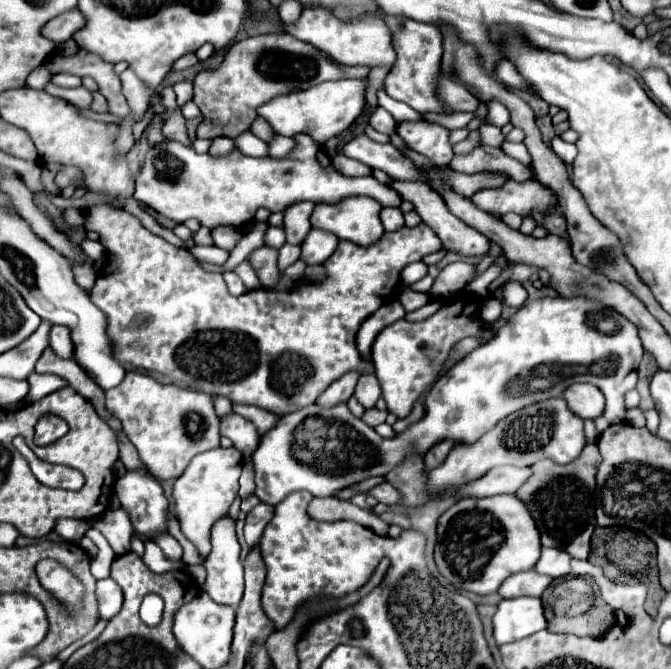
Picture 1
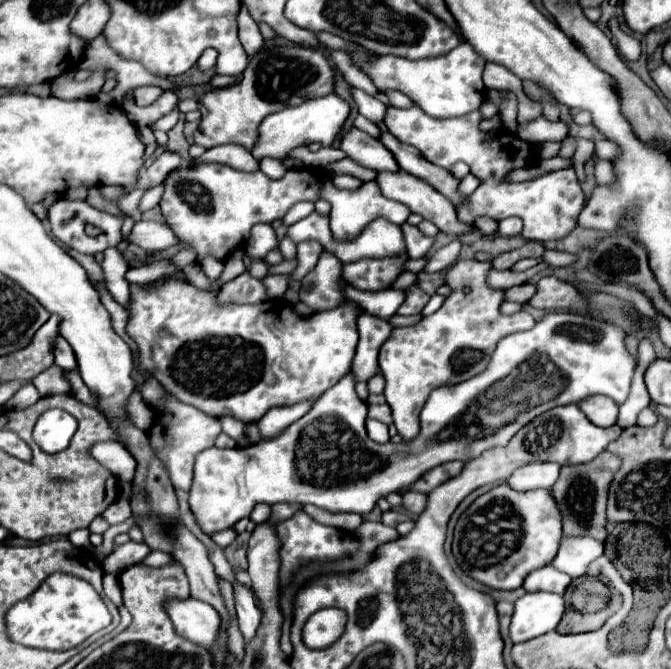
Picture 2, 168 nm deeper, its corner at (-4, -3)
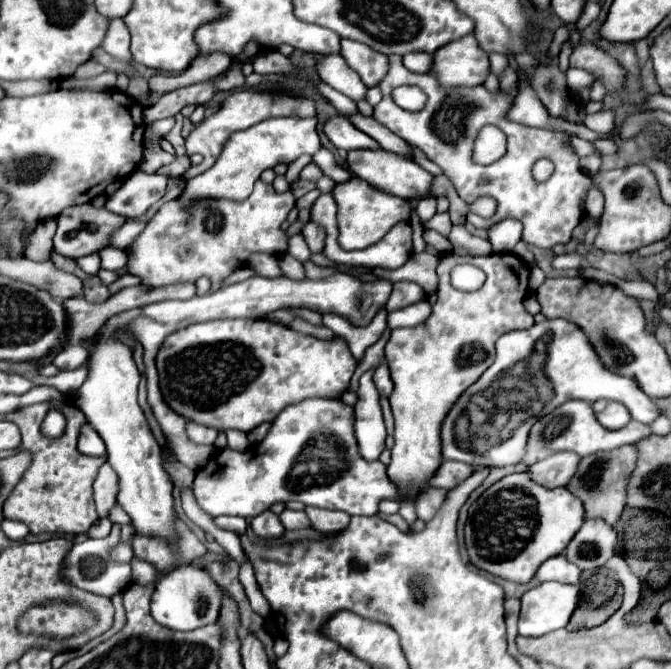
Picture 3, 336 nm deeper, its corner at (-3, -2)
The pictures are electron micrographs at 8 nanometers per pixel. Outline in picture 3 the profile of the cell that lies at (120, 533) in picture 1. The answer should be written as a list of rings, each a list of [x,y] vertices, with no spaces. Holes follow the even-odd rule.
[[[108,518],[99,519],[88,530],[88,536],[93,539],[103,539],[111,533],[112,522]]]

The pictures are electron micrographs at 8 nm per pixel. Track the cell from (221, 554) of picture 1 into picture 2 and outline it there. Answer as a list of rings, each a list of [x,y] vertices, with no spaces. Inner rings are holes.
[[[234,580],[232,582],[232,588],[234,588],[234,602],[236,602],[236,614],[238,614],[238,622],[240,622],[240,630],[244,634],[246,640],[250,640],[258,628],[258,622],[260,622],[260,610],[256,608],[254,604],[254,596],[252,596],[252,590]]]

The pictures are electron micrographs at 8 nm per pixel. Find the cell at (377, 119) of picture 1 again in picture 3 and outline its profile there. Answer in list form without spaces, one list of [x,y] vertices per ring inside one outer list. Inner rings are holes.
[[[331,53],[325,55],[321,61],[315,63],[315,69],[319,73],[319,77],[329,83],[331,87],[335,87],[337,91],[341,91],[343,95],[351,97],[353,101],[365,99],[367,87],[361,81],[359,73],[353,71],[347,61],[341,57],[341,53]]]

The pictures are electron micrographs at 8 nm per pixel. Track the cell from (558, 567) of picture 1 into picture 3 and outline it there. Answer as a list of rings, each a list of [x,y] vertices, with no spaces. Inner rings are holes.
[[[587,519],[579,533],[571,539],[565,555],[581,569],[591,571],[603,567],[615,553],[617,531],[603,519]]]

